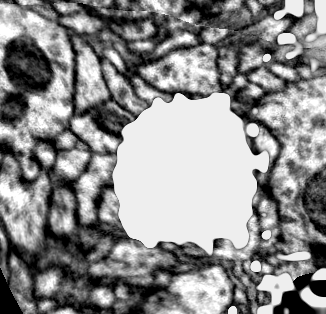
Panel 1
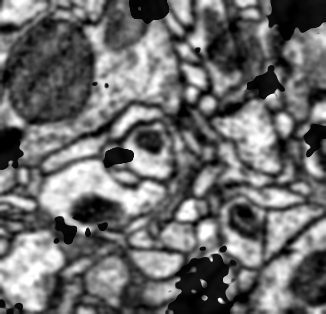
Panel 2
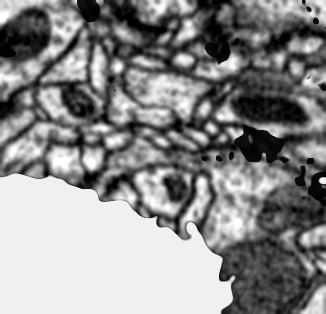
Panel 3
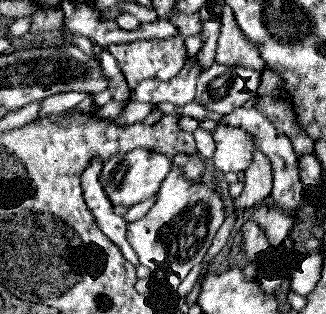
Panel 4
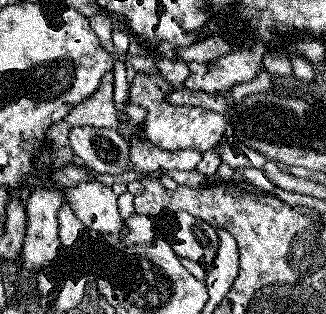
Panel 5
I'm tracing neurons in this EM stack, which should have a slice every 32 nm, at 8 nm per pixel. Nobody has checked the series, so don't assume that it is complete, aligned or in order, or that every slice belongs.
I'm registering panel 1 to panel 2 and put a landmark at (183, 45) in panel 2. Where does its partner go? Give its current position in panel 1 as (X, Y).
(296, 72)

